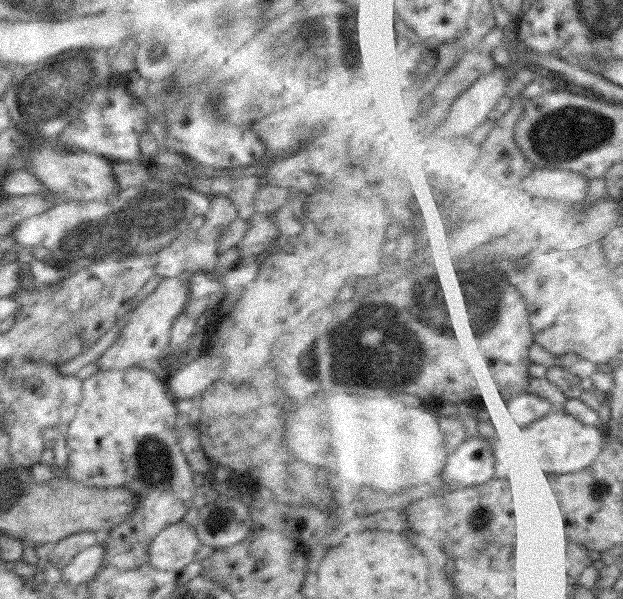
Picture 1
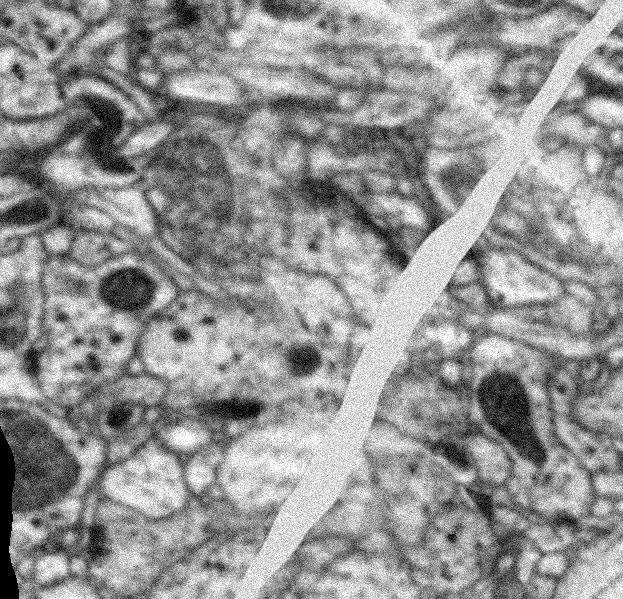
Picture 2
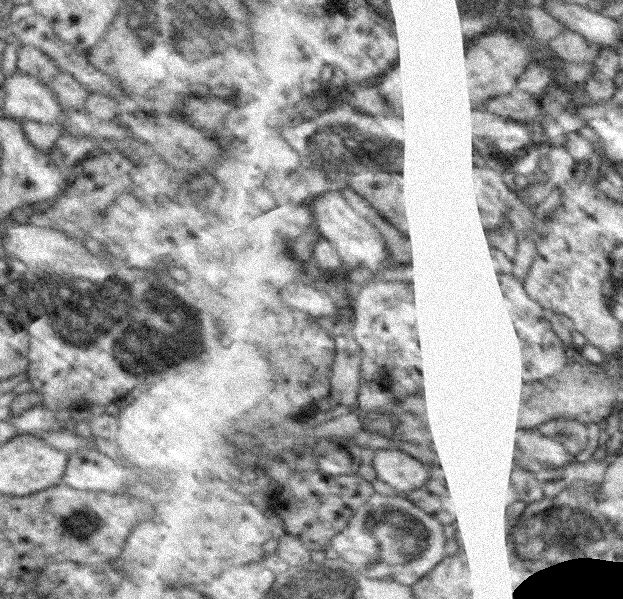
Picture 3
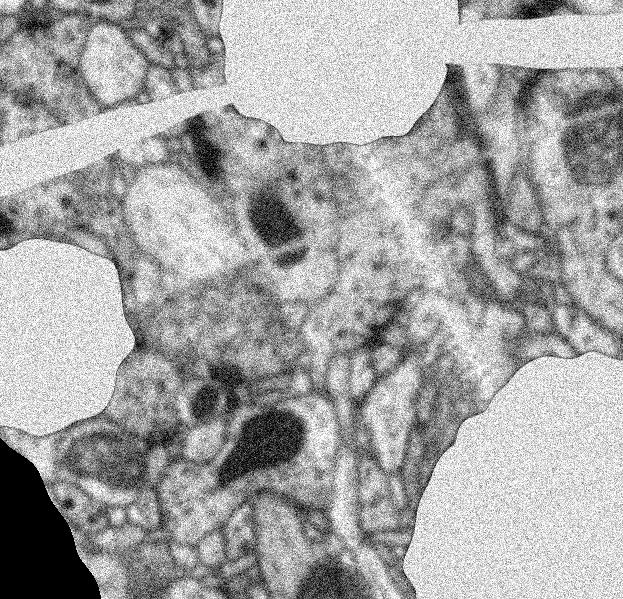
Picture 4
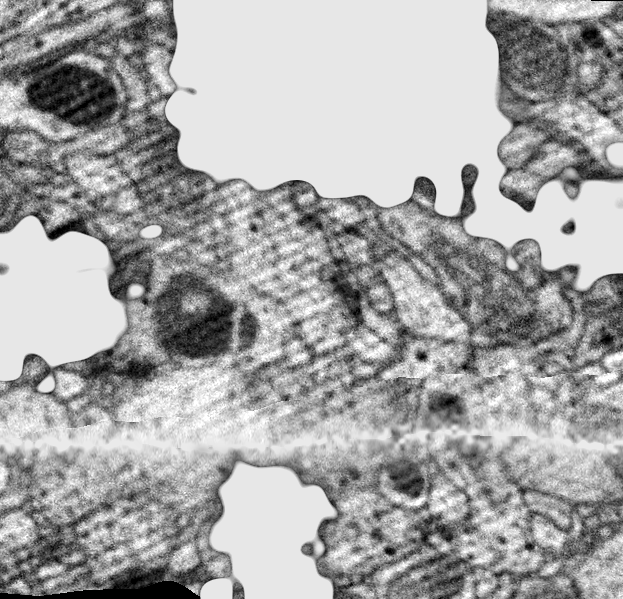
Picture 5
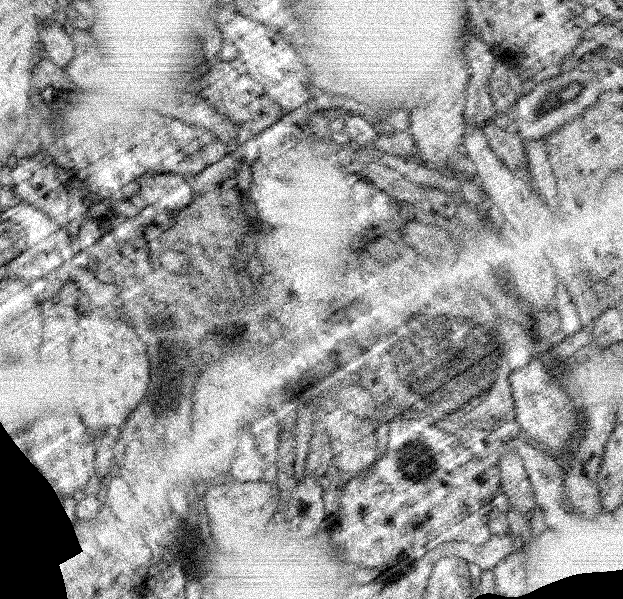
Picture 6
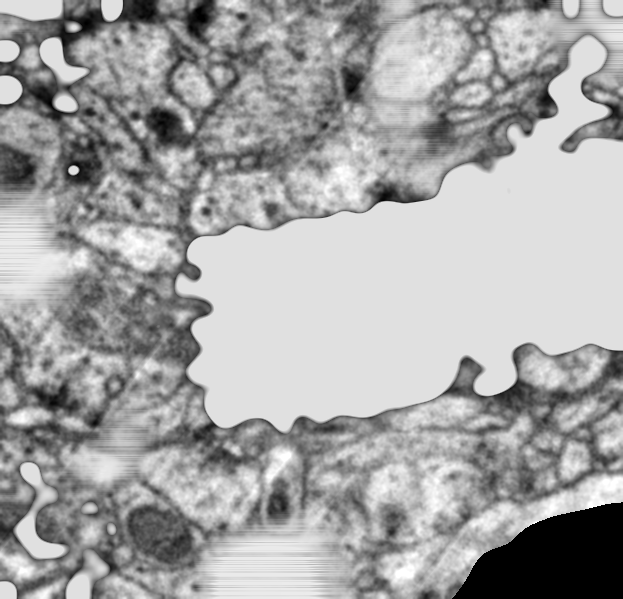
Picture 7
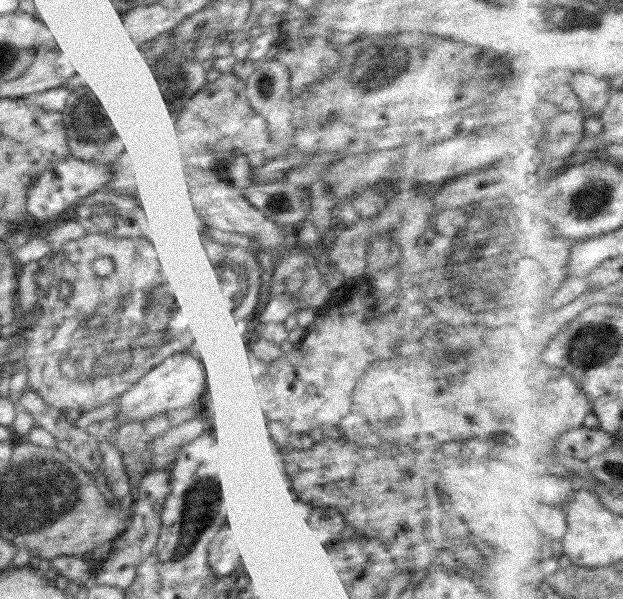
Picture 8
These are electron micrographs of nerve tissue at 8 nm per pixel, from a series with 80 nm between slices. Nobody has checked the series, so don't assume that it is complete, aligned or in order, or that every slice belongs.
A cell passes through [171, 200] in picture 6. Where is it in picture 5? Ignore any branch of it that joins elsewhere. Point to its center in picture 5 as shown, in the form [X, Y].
[452, 508]

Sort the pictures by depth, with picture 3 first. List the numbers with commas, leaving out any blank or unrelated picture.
3, 1, 5, 4, 2, 8, 7, 6

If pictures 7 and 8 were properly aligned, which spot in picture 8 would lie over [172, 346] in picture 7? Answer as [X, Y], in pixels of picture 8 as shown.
[165, 291]

